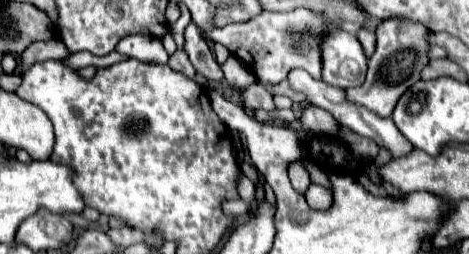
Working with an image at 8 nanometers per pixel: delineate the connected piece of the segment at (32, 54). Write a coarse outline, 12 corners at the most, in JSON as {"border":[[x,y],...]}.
{"border":[[56,39],[32,43],[20,55],[20,73],[44,59],[66,59]]}

